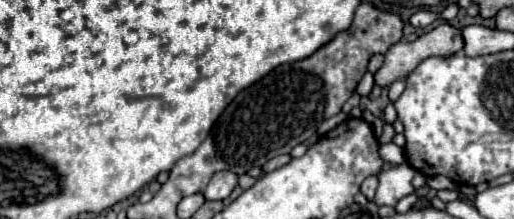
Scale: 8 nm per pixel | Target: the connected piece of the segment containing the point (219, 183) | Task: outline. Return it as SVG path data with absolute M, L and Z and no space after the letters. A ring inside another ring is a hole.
M219 171L211 177L209 185L205 187L203 195L207 201L223 201L231 195L233 187L237 185L237 175L231 171Z

